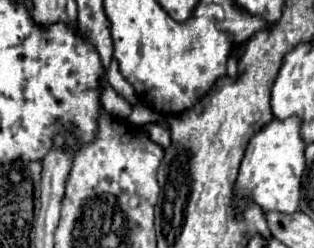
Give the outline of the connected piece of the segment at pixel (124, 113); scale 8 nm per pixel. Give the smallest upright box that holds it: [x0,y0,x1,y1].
[100,80,132,118]

